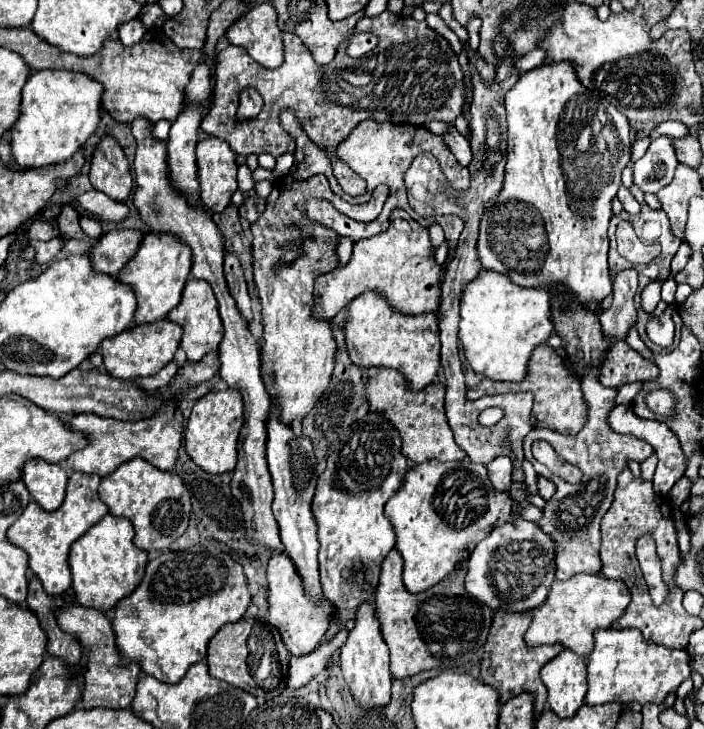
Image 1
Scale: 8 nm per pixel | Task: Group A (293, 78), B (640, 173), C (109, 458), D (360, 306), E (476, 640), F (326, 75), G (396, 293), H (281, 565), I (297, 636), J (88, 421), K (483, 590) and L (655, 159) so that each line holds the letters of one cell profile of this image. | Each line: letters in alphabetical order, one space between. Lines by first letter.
A F
B L
C J
D
E
G
H I
K

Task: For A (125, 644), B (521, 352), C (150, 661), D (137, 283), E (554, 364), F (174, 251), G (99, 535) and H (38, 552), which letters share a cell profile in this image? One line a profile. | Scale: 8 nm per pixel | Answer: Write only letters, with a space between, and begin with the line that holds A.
A C
B
D F
E
G
H

